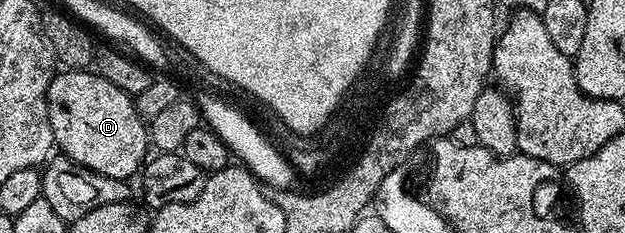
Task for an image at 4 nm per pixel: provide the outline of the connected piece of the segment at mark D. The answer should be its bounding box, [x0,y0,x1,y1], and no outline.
[47,69,149,180]

